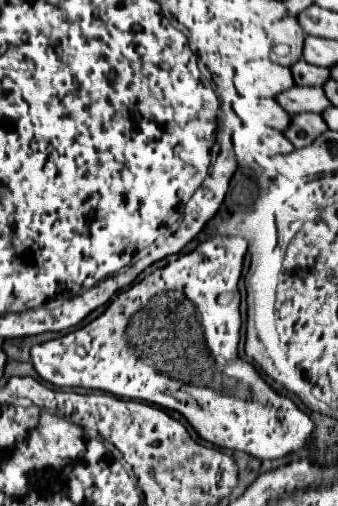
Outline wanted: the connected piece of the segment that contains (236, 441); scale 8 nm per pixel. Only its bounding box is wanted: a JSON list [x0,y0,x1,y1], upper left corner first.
[32,237,314,459]

